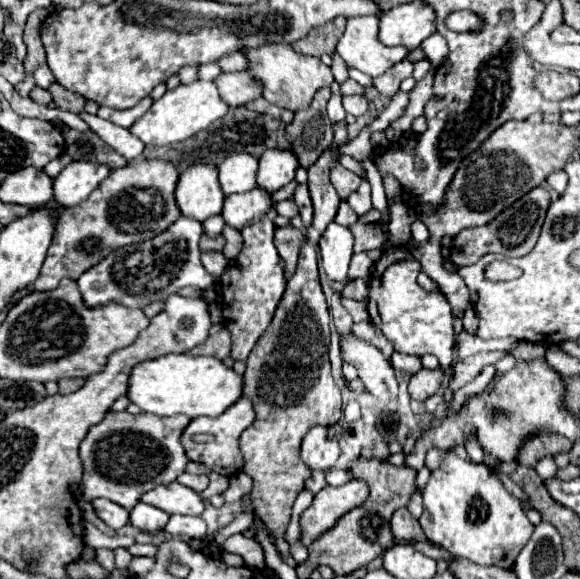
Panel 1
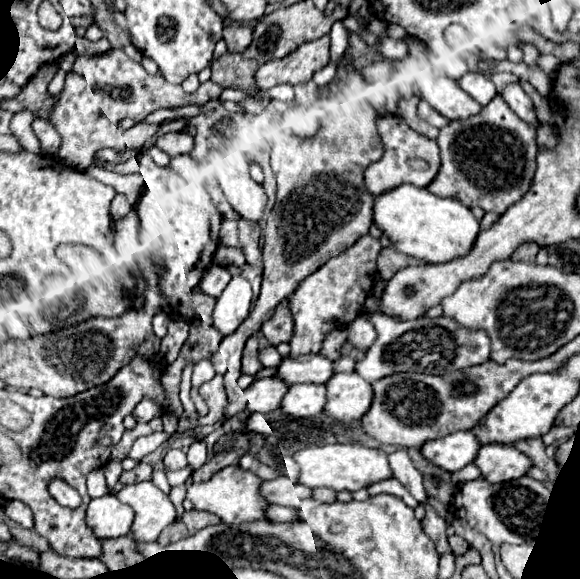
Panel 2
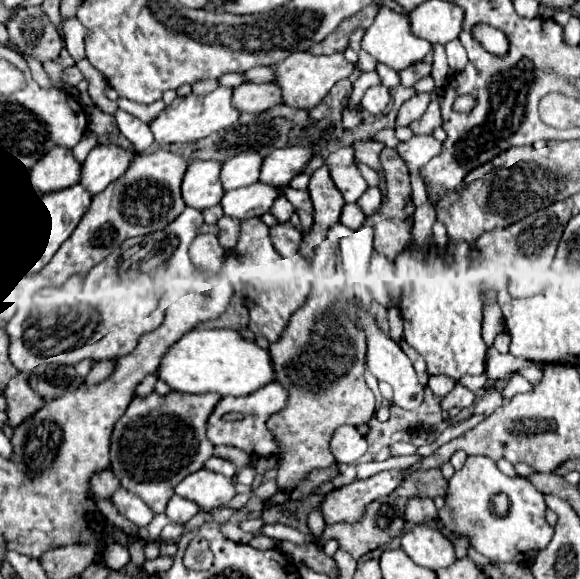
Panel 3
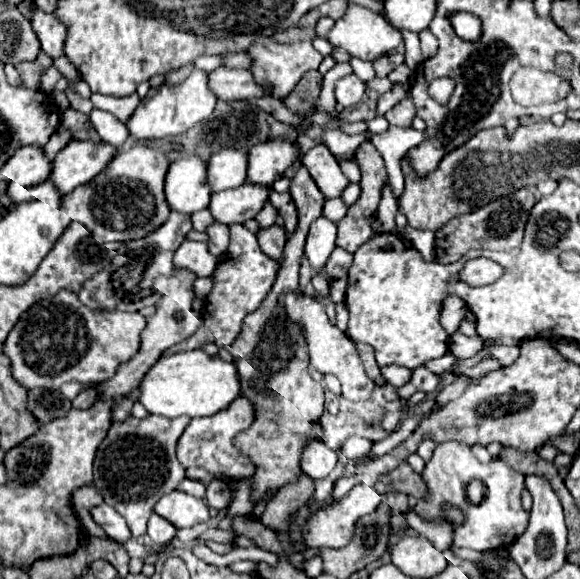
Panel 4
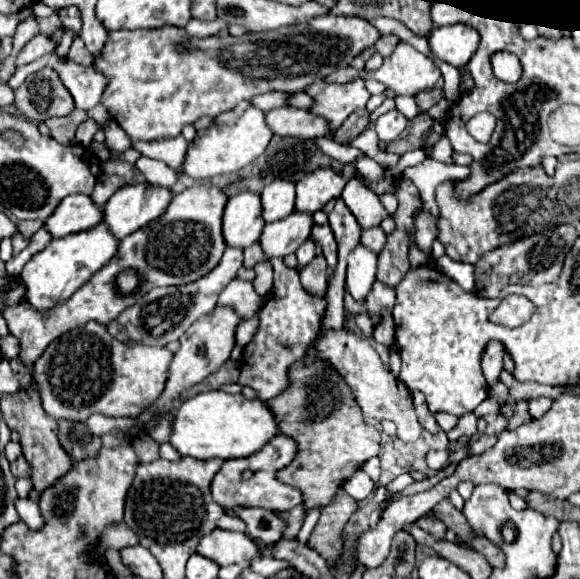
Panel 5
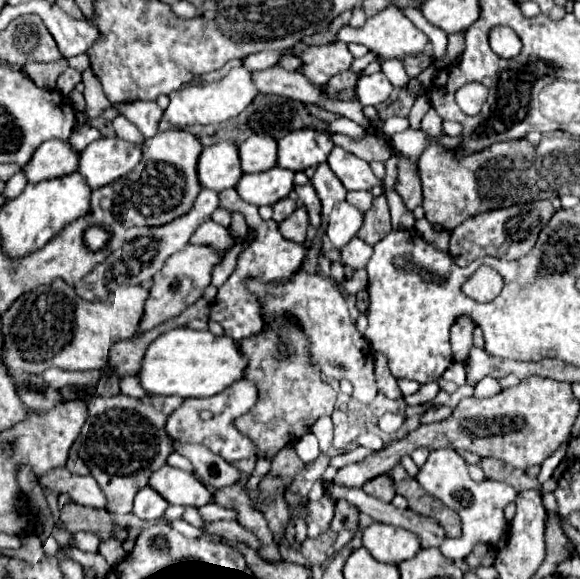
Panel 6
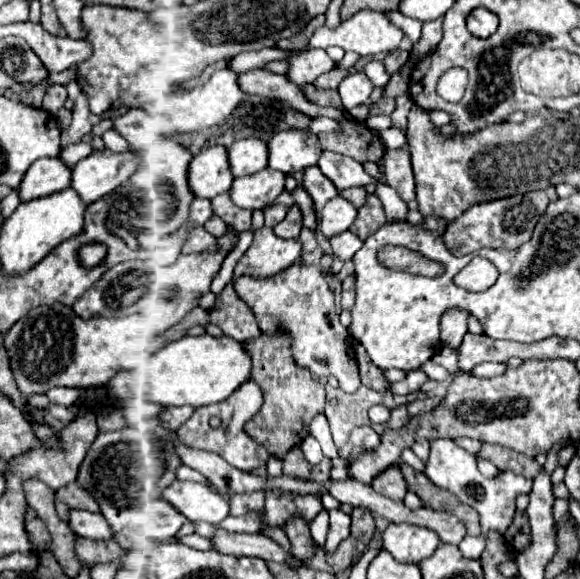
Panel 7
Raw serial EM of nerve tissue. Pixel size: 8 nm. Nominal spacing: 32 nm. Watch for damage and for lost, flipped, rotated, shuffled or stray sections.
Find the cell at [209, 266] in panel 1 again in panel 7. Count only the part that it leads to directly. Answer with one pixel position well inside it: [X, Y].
[200, 241]

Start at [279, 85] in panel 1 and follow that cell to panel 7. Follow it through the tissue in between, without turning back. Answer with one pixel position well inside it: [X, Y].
[306, 67]

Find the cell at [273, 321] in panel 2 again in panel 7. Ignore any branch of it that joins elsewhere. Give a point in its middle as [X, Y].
[289, 228]

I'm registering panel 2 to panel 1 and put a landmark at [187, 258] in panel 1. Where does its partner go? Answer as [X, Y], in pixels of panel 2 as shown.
[385, 345]

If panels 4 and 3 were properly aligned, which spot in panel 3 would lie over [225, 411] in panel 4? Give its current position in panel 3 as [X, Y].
[261, 394]

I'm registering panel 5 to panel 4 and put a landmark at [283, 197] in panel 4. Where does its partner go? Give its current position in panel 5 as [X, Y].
[323, 227]

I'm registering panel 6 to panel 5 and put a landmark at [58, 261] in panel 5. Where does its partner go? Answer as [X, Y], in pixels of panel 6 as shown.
[30, 211]

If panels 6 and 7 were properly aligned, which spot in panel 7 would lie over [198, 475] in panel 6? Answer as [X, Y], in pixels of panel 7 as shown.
[212, 488]

